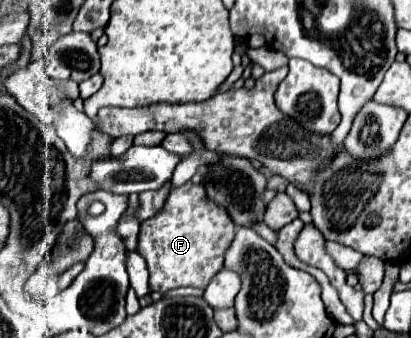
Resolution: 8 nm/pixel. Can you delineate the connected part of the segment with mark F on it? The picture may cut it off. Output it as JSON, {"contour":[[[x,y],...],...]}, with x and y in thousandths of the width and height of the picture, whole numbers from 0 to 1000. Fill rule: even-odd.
{"contour":[[[467,536],[418,553],[394,624],[355,648],[341,666],[336,749],[355,766],[365,802],[365,855],[404,867],[423,849],[482,849],[501,855],[526,802],[545,784],[545,743],[574,689],[574,660],[555,624],[526,607],[496,565],[491,547]]]}

